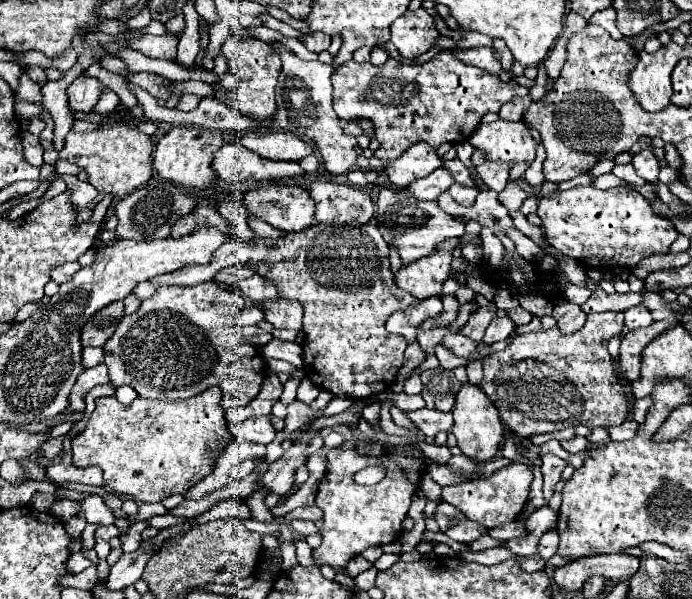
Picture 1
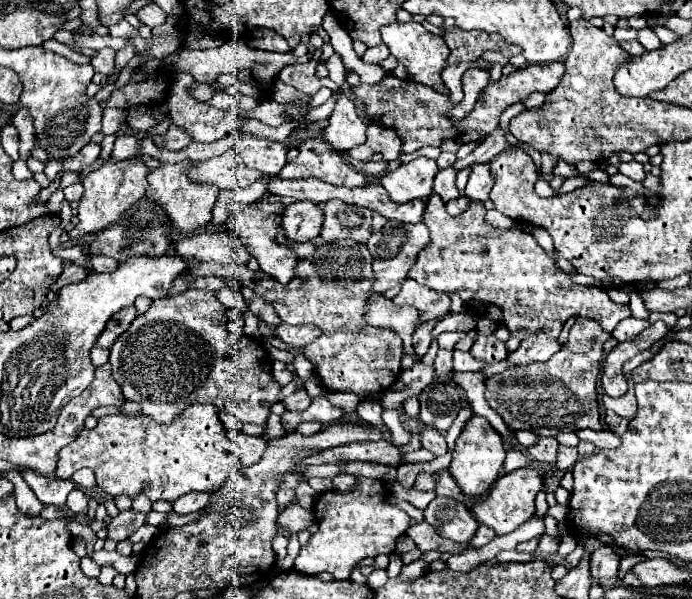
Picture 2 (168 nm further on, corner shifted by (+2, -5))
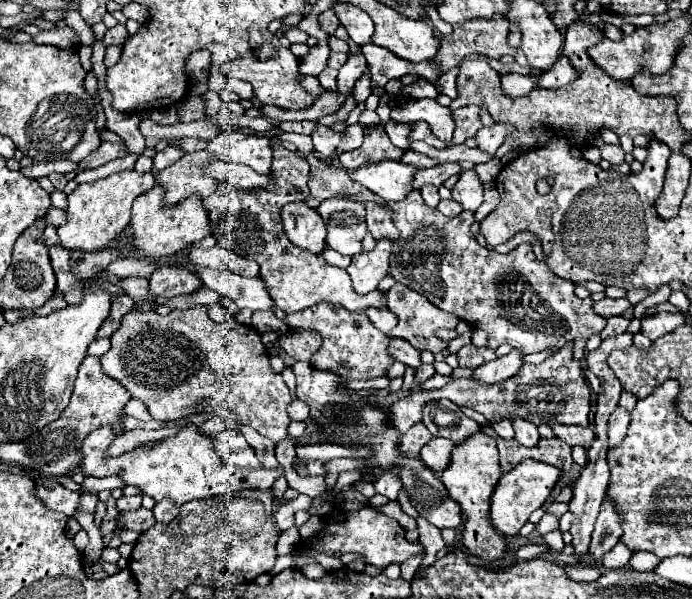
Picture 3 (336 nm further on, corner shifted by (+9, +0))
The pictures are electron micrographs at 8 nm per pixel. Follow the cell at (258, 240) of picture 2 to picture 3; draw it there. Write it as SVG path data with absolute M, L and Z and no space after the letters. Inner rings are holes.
M273 145L273 169L269 175L273 175L273 185L269 185L269 189L237 189L233 185L219 183L217 191L203 199L217 245L245 259L257 261L267 293L287 315L325 301L357 313L363 313L369 305L385 307L385 297L379 291L371 291L367 295L353 293L351 277L345 269L329 265L321 255L301 253L301 249L293 247L293 243L287 239L279 211L285 203L305 201L309 197L309 163L301 155L291 153L281 145Z

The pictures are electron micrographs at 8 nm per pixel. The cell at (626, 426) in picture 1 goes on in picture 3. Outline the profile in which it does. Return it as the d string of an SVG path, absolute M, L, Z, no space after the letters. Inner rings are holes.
M553 425L551 427L555 437L565 441L567 445L581 445L589 447L591 441L595 439L595 433L589 427L577 427L577 425Z

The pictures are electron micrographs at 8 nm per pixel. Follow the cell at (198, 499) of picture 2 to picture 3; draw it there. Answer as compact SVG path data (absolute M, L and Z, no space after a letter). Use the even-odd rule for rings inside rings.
M161 501L153 507L153 515L155 515L157 523L169 523L179 515L179 507L173 505L171 501Z

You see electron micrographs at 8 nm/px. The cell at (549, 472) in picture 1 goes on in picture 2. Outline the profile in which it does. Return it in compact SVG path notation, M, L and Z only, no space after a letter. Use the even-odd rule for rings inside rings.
M540 438L540 442L530 448L530 454L540 462L542 470L548 474L550 470L556 468L556 450L558 450L556 438Z

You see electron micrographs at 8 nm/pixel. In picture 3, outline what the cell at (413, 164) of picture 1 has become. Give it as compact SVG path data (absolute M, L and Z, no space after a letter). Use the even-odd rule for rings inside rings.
M379 161L355 169L351 177L385 201L401 201L413 191L413 173L415 169L401 161Z

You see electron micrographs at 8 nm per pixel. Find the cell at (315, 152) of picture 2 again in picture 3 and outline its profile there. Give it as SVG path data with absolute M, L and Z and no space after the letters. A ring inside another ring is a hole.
M315 155L307 157L311 165L311 175L309 175L309 191L317 201L325 201L331 197L349 197L359 203L379 203L385 205L393 211L393 223L399 229L399 239L393 243L393 253L389 257L389 275L401 283L407 285L409 289L421 293L425 299L429 299L435 307L441 311L453 313L459 319L465 319L471 327L483 329L487 333L487 347L497 349L503 343L509 343L513 349L519 349L523 355L529 353L539 353L545 349L561 349L565 343L573 343L573 357L583 359L585 355L585 341L593 333L601 333L607 319L599 317L593 313L593 301L591 299L579 299L573 293L575 283L565 281L557 277L543 261L539 261L529 243L523 243L515 247L507 255L499 255L487 247L481 247L471 231L471 225L475 223L475 213L473 211L463 211L459 217L445 217L437 209L429 209L419 191L411 191L409 197L397 203L387 203L381 201L377 195L373 195L369 189L363 185L357 185L351 181L349 173L343 167L327 165L319 161Z

